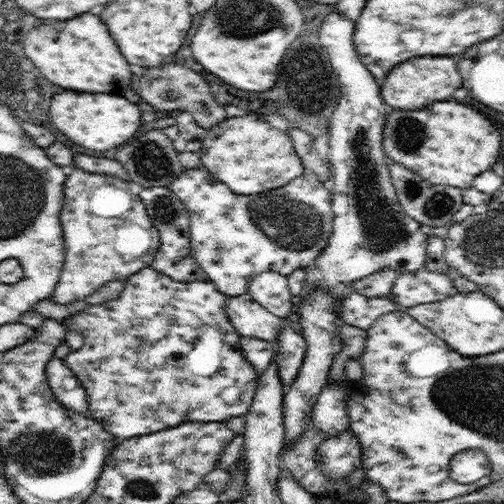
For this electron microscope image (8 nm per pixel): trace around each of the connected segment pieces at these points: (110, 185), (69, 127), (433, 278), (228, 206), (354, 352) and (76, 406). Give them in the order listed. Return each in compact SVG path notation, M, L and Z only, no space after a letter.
M72 168L68 170L64 183L64 196L60 223L65 238L65 259L58 285L50 299L58 304L84 300L107 282L118 280L125 282L132 274L151 266L154 255L159 249L159 232L150 221L142 199L139 195L132 194L126 181L110 174L90 174L80 168Z
M66 90L62 94L56 94L50 104L50 122L66 134L72 142L86 146L88 150L110 150L114 146L124 144L134 136L136 130L140 130L143 122L140 120L140 110L136 104L128 102L122 96L114 94L86 94L86 92L74 92Z
M422 267L416 272L398 272L390 298L401 309L444 300L454 294L454 275Z
M198 166L192 168L192 170L184 170L176 180L174 180L168 187L179 199L184 207L190 213L190 250L194 260L202 267L202 270L206 273L206 277L209 282L212 282L218 291L222 291L222 294L227 294L229 297L240 296L241 294L248 293L248 286L250 286L250 280L254 274L260 274L259 272L267 270L275 270L281 272L284 276L288 277L291 272L294 272L297 268L306 269L310 266L318 255L326 248L330 235L333 231L334 225L334 212L331 208L331 193L326 190L324 184L315 175L302 174L300 177L294 179L294 181L288 182L285 186L278 189L269 190L266 193L258 193L255 195L241 195L236 194L233 190L230 190L224 182L216 180L212 177L212 174L204 168L204 166Z
M342 323L339 330L341 330L340 338L343 347L336 355L327 378L327 380L333 380L333 382L339 382L339 380L345 378L344 365L352 358L360 360L366 346L367 330L346 323Z
M53 356L46 365L45 373L58 402L78 414L91 417L85 388L64 360Z

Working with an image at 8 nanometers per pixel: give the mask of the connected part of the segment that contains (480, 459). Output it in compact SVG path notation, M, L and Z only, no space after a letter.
M481 450L472 452L461 451L454 455L449 462L449 475L452 480L462 485L470 485L483 476L486 476L491 469L490 461Z

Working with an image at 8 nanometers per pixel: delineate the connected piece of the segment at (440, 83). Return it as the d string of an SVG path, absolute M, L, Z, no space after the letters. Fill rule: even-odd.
M426 56L426 58L410 58L390 70L381 86L381 95L384 102L395 110L420 110L426 106L420 102L448 100L460 86L462 86L462 80L456 70L456 62L452 58Z

